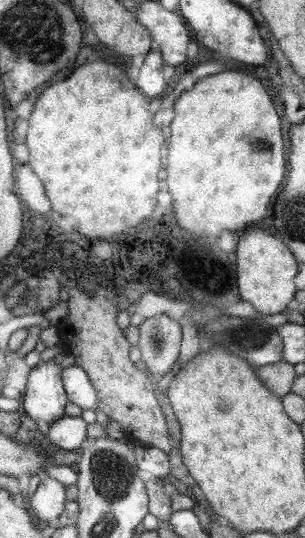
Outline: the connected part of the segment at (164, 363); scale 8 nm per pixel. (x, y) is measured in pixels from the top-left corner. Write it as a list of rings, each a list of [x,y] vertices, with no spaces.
[[[159,314],[146,318],[138,328],[138,347],[142,354],[143,368],[158,378],[166,375],[171,369],[176,369],[175,360],[179,356],[179,346],[181,346],[181,326],[179,323],[166,314]]]

